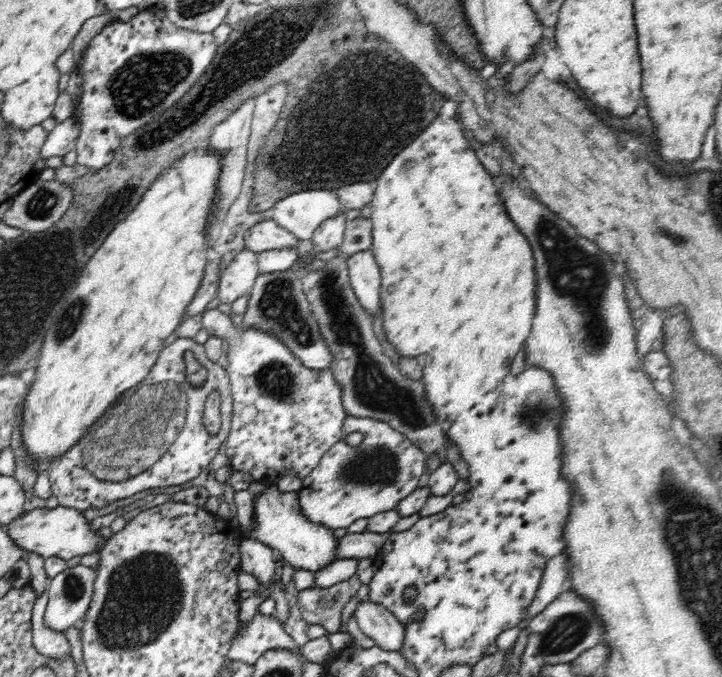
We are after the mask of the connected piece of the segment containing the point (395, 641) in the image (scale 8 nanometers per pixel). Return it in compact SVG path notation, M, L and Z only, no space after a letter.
M360 600L351 617L356 621L360 632L366 638L375 640L378 647L387 651L400 648L403 626L384 606Z

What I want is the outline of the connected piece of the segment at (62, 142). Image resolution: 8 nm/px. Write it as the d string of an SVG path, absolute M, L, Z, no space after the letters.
M71 116L61 124L57 124L47 134L46 140L40 149L43 160L52 156L64 156L75 150L77 136L79 135L78 121Z

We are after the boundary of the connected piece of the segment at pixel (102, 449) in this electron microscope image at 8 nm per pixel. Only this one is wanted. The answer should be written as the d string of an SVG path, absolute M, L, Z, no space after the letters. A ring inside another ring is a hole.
M177 337L174 342L161 348L154 366L152 366L150 372L142 382L138 382L138 384L133 386L132 389L128 389L125 393L122 393L118 400L116 400L111 408L104 414L104 417L98 419L92 426L90 426L88 432L84 434L84 437L80 442L78 442L78 444L76 444L76 446L70 448L68 453L64 454L64 457L52 461L48 474L53 496L58 499L58 505L60 507L84 512L89 509L99 510L106 508L112 505L115 501L130 498L134 494L142 492L142 490L148 490L148 488L156 488L156 490L160 488L168 491L171 486L178 486L191 481L194 477L198 477L204 468L208 468L208 464L210 464L212 458L216 456L218 447L224 445L224 441L226 440L230 430L231 414L233 411L232 407L230 383L224 367L220 367L218 362L214 363L206 357L203 344L195 342L191 338ZM184 352L192 352L194 358L198 361L198 364L201 364L201 366L206 368L208 371L207 379L203 386L194 388L186 381L186 376L184 375L184 373L186 373L186 364L182 359L182 354L184 354Z

